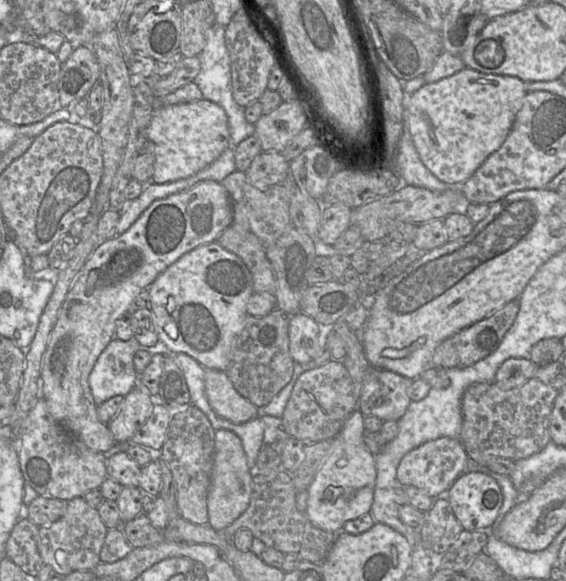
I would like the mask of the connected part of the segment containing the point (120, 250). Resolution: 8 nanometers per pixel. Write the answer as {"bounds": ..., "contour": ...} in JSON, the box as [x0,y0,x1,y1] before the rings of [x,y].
{"bounds":[41,180,233,453],"contour":[[[205,180],[197,183],[190,189],[172,194],[166,198],[154,201],[136,220],[136,222],[123,234],[116,235],[101,243],[91,254],[86,261],[84,267],[80,271],[78,277],[70,288],[62,307],[59,311],[57,321],[50,335],[46,351],[42,359],[41,379],[43,380],[43,399],[46,401],[49,412],[52,417],[62,425],[75,438],[84,443],[89,449],[104,453],[111,449],[115,444],[112,433],[109,430],[108,424],[99,421],[97,417],[97,408],[92,392],[89,386],[89,375],[102,351],[106,348],[109,342],[115,337],[116,320],[125,312],[128,311],[129,306],[134,301],[139,292],[148,287],[163,271],[170,265],[176,262],[182,255],[191,251],[192,249],[209,242],[217,241],[219,235],[233,223],[233,207],[230,195],[227,189],[220,183],[212,180]]]}

